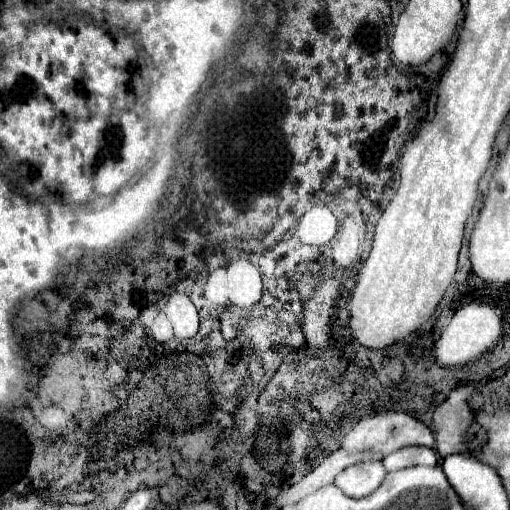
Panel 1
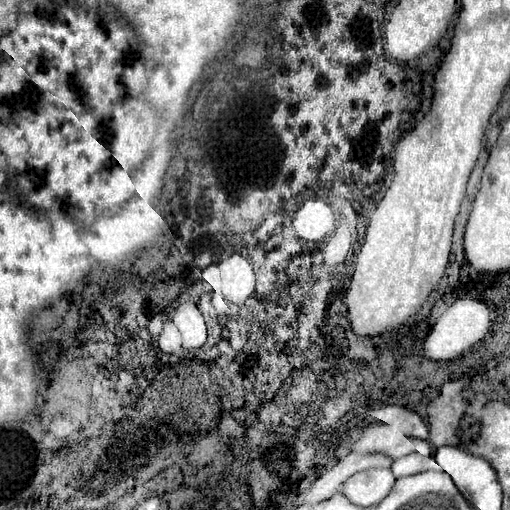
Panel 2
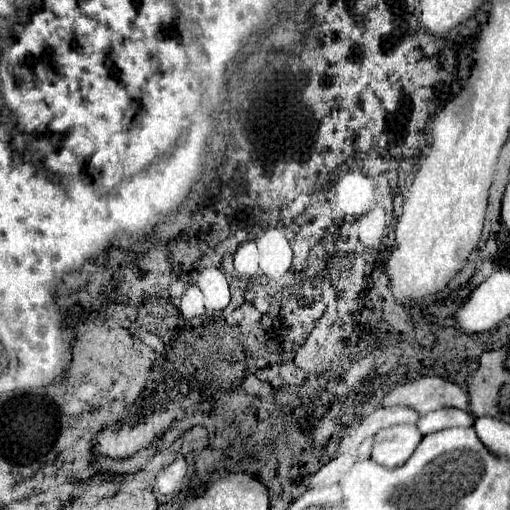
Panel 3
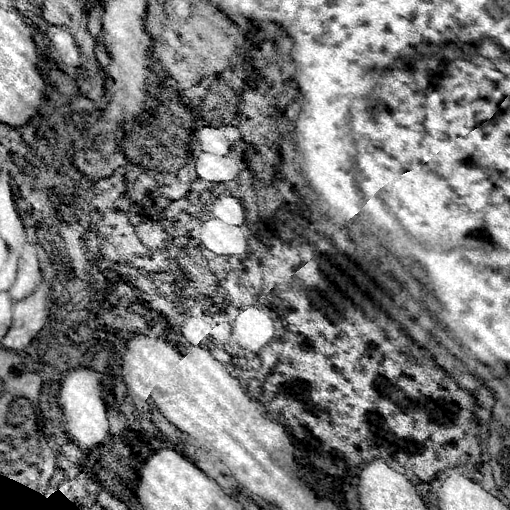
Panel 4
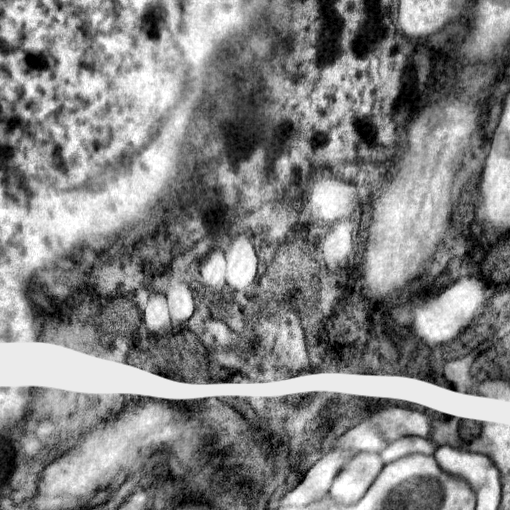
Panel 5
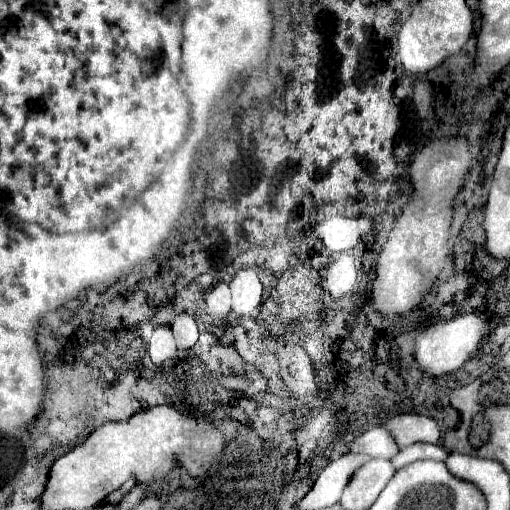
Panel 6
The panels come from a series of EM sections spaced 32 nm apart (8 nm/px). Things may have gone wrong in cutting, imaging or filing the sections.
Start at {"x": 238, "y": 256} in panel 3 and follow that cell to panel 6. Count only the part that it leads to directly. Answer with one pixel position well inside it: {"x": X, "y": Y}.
{"x": 218, "y": 301}

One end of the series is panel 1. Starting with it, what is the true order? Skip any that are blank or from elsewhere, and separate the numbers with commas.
1, 2, 3, 4, 5, 6

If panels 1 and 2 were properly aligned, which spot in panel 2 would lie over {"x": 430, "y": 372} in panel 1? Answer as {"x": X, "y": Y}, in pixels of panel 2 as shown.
{"x": 423, "y": 365}

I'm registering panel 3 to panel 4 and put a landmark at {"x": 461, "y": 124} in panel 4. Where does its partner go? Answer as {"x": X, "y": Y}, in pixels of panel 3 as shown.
{"x": 66, "y": 91}

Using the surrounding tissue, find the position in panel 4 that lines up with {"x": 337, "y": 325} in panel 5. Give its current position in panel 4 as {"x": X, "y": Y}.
{"x": 125, "y": 300}

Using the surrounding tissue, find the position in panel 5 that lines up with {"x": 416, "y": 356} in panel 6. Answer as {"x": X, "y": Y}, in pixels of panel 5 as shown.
{"x": 411, "y": 328}

